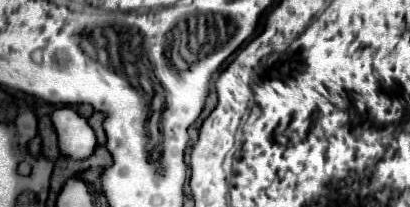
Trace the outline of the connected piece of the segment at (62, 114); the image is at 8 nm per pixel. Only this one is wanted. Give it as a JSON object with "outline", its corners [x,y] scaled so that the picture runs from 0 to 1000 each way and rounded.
{"outline":[[[149,522],[124,560],[144,657],[144,715],[173,763],[212,763],[237,705],[232,638],[178,522]]]}

